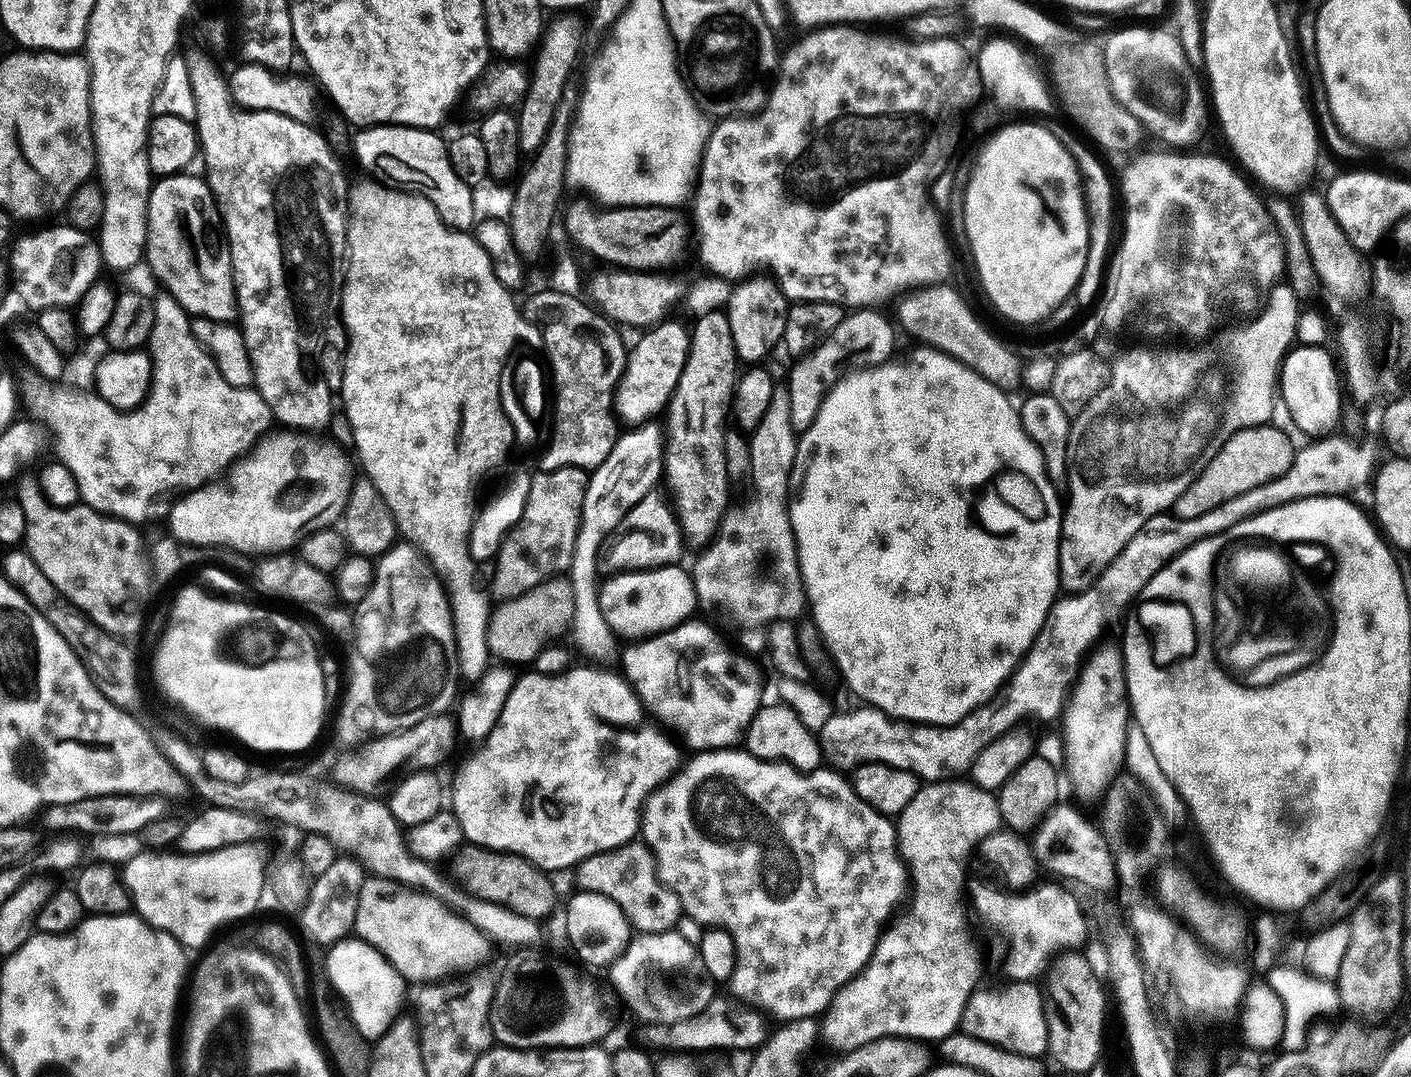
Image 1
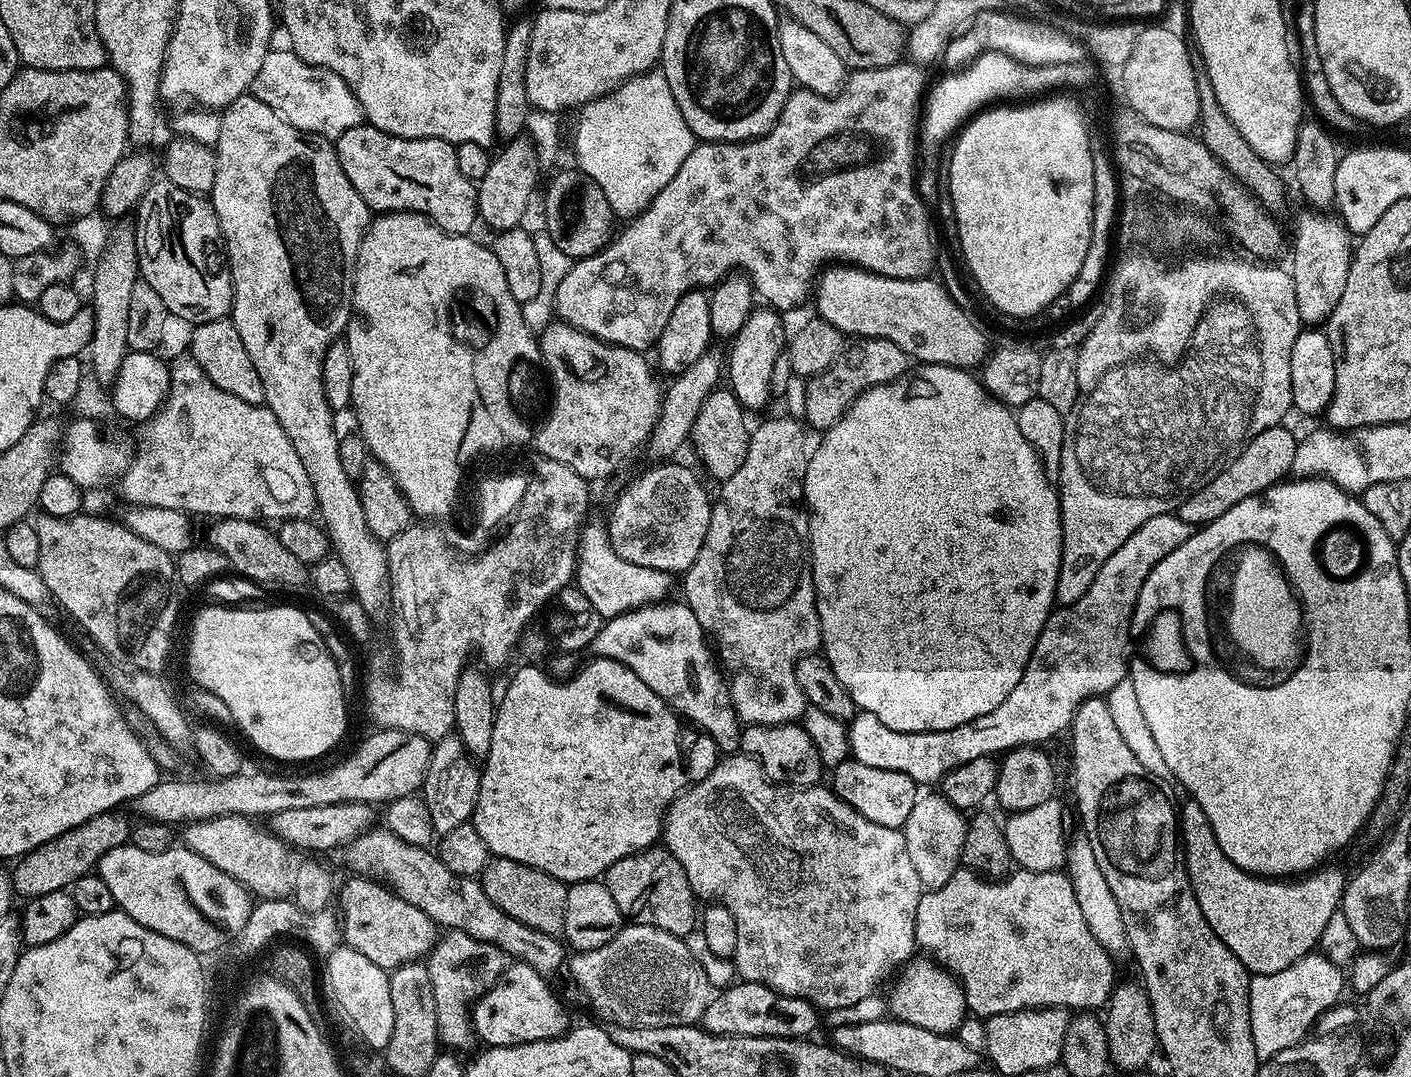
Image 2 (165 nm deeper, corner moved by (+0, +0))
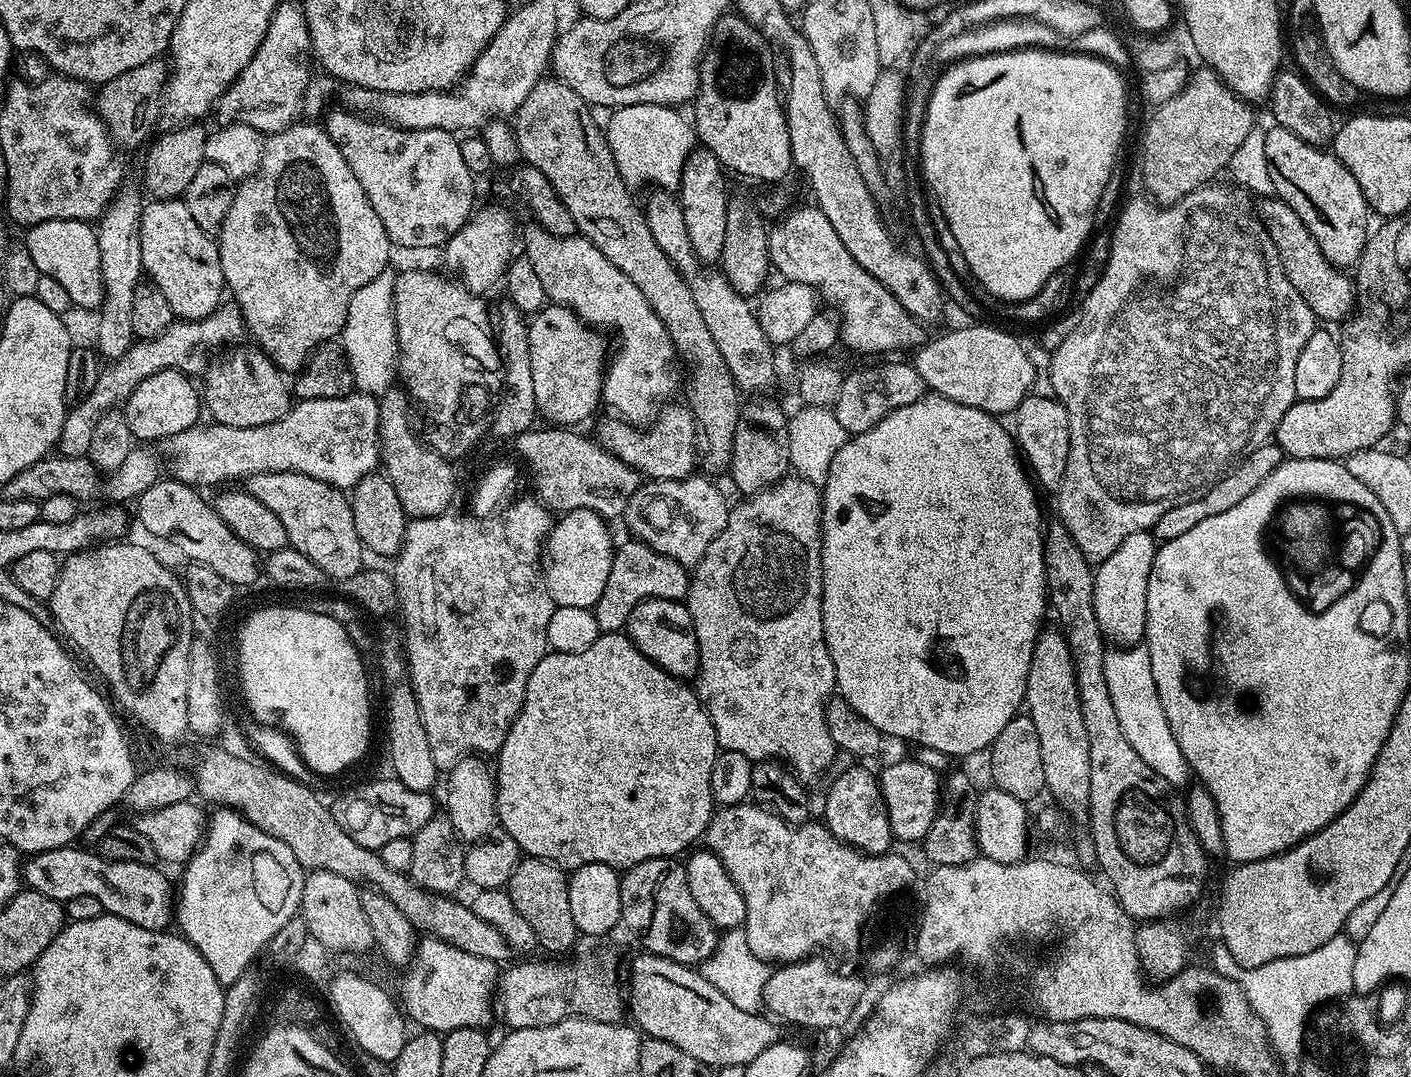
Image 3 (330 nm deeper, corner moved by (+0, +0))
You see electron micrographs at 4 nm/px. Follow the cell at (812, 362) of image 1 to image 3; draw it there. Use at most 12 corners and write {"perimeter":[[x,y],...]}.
{"perimeter":[[914,364],[849,371],[834,411],[849,437],[918,402]]}

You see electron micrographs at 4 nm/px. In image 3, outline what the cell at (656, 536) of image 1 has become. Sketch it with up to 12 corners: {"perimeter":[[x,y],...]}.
{"perimeter":[[707,480],[641,483],[635,539],[695,566],[730,504]]}

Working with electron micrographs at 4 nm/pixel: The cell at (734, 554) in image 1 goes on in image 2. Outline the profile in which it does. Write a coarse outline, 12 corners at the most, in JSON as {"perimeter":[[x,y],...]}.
{"perimeter":[[805,425],[751,429],[682,576],[736,717],[821,647]]}

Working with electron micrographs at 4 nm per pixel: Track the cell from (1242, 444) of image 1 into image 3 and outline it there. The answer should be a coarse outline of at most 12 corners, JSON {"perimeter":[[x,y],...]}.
{"perimeter":[[1258,446],[1202,498],[1166,510],[1150,529],[1157,541],[1190,534],[1198,522],[1238,506],[1284,459]]}

